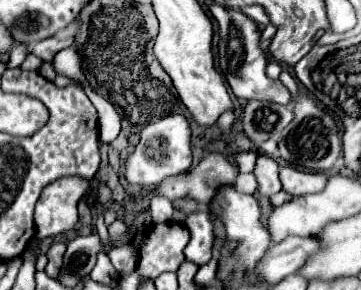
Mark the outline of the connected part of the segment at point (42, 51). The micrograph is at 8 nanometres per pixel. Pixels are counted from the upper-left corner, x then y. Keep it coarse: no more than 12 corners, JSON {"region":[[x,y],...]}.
{"region":[[50,37],[32,45],[30,53],[52,61],[72,47],[74,37]]}

